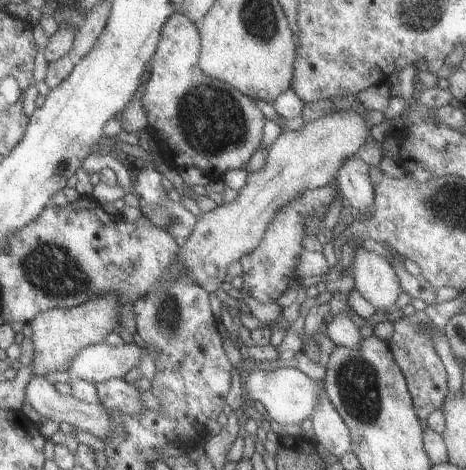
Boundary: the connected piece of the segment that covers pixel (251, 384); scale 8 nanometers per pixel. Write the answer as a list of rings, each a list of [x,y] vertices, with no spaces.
[[[276,366],[269,370],[255,368],[244,378],[247,400],[259,409],[265,418],[275,420],[281,425],[297,424],[308,419],[315,404],[326,396],[323,392],[323,381],[311,379],[296,368]]]

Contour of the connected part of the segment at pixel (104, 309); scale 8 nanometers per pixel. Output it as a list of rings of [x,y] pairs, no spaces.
[[[99,294],[85,302],[69,308],[54,307],[39,312],[26,322],[33,342],[33,354],[29,361],[32,365],[31,376],[44,376],[49,372],[67,370],[67,362],[79,350],[92,344],[103,343],[109,332],[119,326],[119,298],[115,294]]]

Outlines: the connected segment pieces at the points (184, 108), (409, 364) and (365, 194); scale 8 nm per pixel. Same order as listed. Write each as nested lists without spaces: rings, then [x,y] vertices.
[[[171,14],[161,26],[155,54],[148,64],[148,78],[143,84],[140,103],[145,114],[147,129],[158,146],[164,168],[184,169],[195,166],[210,181],[221,180],[227,170],[243,168],[259,147],[265,116],[253,99],[243,96],[229,84],[209,78],[197,66],[200,38],[196,24],[183,14]]]
[[[415,311],[413,314],[405,316],[405,318],[395,320],[395,322],[392,322],[393,332],[387,338],[386,344],[387,348],[391,350],[393,362],[395,362],[397,368],[401,370],[401,374],[404,376],[416,417],[423,424],[433,410],[440,409],[448,394],[448,390],[444,366],[441,360],[439,360],[431,340],[423,332],[415,330],[421,324],[429,324],[429,320],[423,311]]]
[[[353,154],[343,160],[334,178],[343,202],[351,206],[361,218],[369,212],[373,202],[368,170],[369,165]]]

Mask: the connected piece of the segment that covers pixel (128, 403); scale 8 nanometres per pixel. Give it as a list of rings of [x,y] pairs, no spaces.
[[[123,378],[103,380],[93,384],[95,386],[98,402],[109,410],[119,410],[123,414],[139,414],[147,410],[142,404],[141,388],[135,388]]]

